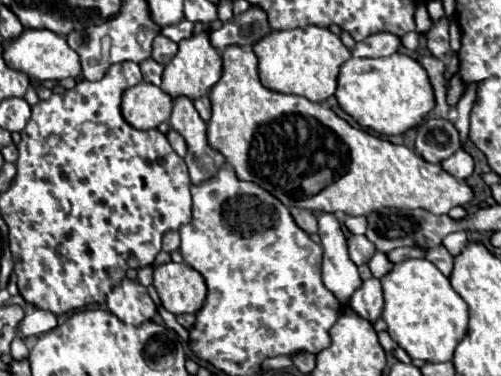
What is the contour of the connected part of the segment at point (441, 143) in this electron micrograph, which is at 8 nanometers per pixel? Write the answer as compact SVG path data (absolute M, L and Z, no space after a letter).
M443 118L425 120L417 128L415 152L427 162L443 162L459 148L459 132L453 122Z

